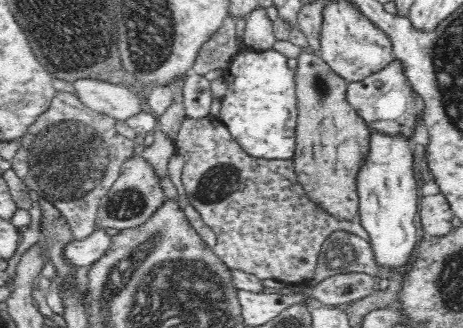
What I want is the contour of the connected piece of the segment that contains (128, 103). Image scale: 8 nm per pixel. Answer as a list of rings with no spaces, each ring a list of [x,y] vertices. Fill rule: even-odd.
[[[77,79],[72,82],[75,95],[83,106],[97,113],[108,115],[116,121],[125,121],[142,112],[141,104],[145,97],[133,95],[123,85],[98,79]]]

